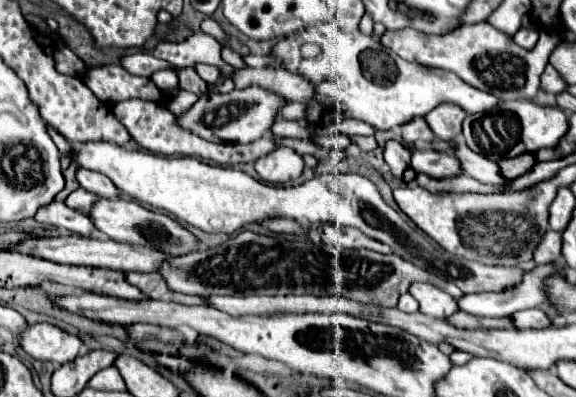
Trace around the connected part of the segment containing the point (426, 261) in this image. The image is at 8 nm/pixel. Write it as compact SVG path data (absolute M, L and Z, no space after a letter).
M86 142L74 144L78 150L76 158L82 168L106 174L122 192L150 204L158 210L168 212L176 220L184 220L204 232L232 234L244 224L260 222L270 216L286 216L298 222L330 222L336 226L354 226L374 240L388 244L396 254L422 266L434 276L456 282L464 294L470 292L504 292L518 286L526 274L524 268L486 266L466 258L456 258L442 250L424 232L410 228L404 218L392 210L376 186L360 174L322 174L300 186L276 188L262 184L242 170L222 168L206 164L198 158L162 158L146 152L132 152L110 142Z

